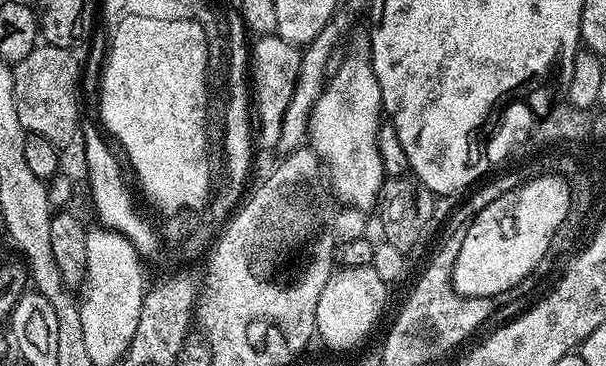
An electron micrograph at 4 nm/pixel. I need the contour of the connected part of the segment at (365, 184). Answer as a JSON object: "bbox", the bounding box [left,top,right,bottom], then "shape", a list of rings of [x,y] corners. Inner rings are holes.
{"bbox":[307,45,386,213],"shape":[[[364,45],[356,55],[356,63],[344,59],[340,68],[333,70],[330,83],[336,86],[336,95],[325,93],[308,116],[307,142],[326,168],[330,180],[330,191],[337,195],[343,206],[356,207],[365,213],[377,206],[380,190],[386,178],[382,159],[377,153],[376,134],[380,123],[374,119],[360,118],[367,107],[383,108],[382,93],[378,85],[378,77],[374,77],[372,68],[372,49]]]}

